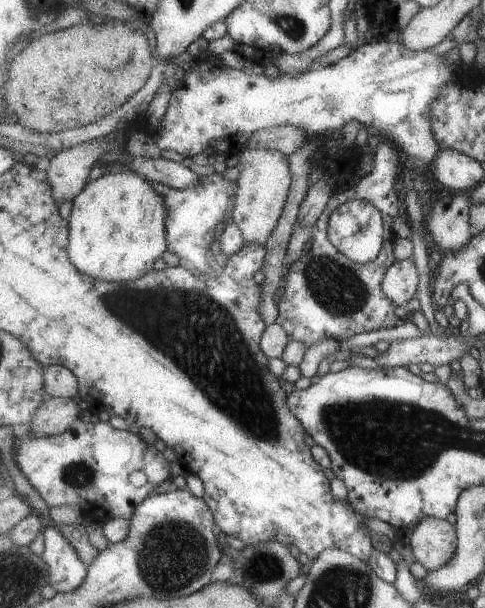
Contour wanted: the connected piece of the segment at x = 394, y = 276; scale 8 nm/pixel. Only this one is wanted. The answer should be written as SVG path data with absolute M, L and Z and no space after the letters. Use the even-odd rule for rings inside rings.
M415 258L397 261L383 280L385 294L403 310L417 296L421 274Z

